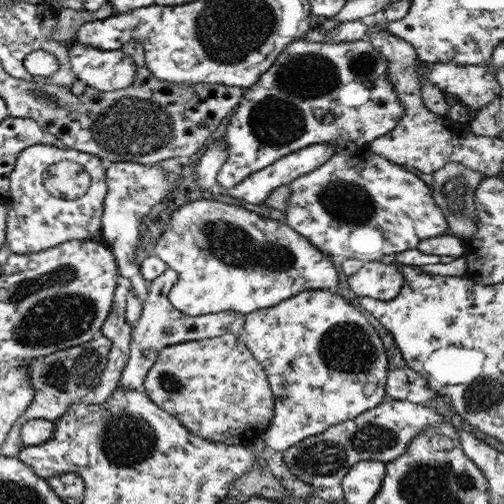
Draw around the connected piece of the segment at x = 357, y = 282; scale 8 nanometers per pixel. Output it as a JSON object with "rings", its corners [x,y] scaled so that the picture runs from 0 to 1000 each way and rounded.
{"rings":[[[728,518],[706,544],[690,554],[694,571],[706,587],[744,591],[744,595],[782,595],[804,565],[804,548],[786,526],[758,518]]]}

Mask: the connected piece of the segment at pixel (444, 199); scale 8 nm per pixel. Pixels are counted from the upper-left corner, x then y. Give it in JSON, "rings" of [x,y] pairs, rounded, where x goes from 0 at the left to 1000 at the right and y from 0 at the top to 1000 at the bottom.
{"rings":[[[911,321],[885,325],[883,331],[859,341],[857,349],[861,353],[861,365],[855,371],[857,389],[867,409],[879,417],[887,458],[893,466],[913,470],[921,478],[929,476],[946,454],[938,385],[960,349]]]}

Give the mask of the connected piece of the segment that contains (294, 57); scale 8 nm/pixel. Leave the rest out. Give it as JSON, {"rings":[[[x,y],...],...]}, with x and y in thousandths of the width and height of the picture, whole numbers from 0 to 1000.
{"rings":[[[593,75],[577,83],[544,121],[544,127],[492,177],[468,210],[448,268],[450,315],[431,345],[431,363],[444,373],[464,373],[500,341],[512,341],[544,325],[562,310],[591,302],[621,286],[696,278],[728,286],[764,270],[790,250],[804,228],[806,212],[780,177],[768,115],[736,85],[617,83]]]}

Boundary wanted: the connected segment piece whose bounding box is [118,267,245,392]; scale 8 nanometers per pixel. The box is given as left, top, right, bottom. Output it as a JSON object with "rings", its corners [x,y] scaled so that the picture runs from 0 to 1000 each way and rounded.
{"rings":[[[333,530],[317,548],[294,560],[294,587],[284,599],[284,615],[266,645],[256,683],[256,714],[242,738],[234,768],[286,778],[286,756],[306,724],[313,700],[331,687],[365,677],[429,671],[448,663],[476,665],[484,653],[486,625],[462,617],[429,619],[401,627],[373,627],[353,617],[335,599],[337,573],[353,560],[355,544]]]}

